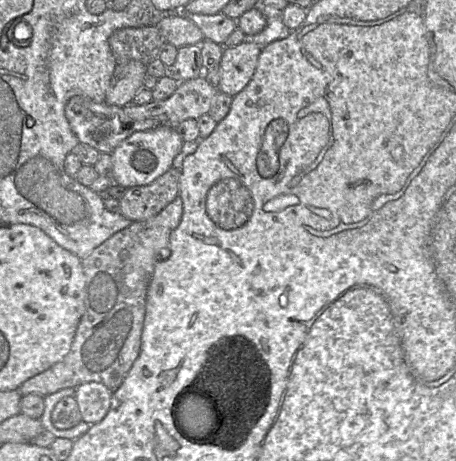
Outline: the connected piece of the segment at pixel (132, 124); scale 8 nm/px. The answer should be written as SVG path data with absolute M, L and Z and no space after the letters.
M73 96L66 104L65 115L79 142L96 148L100 153L112 153L120 142L128 138L134 132L150 130L161 124L160 121L154 119L134 120L129 118L125 112L124 115L126 119L120 119L118 115L105 116L94 113L88 108L88 104L92 103L98 104L106 102L95 102L87 96Z

